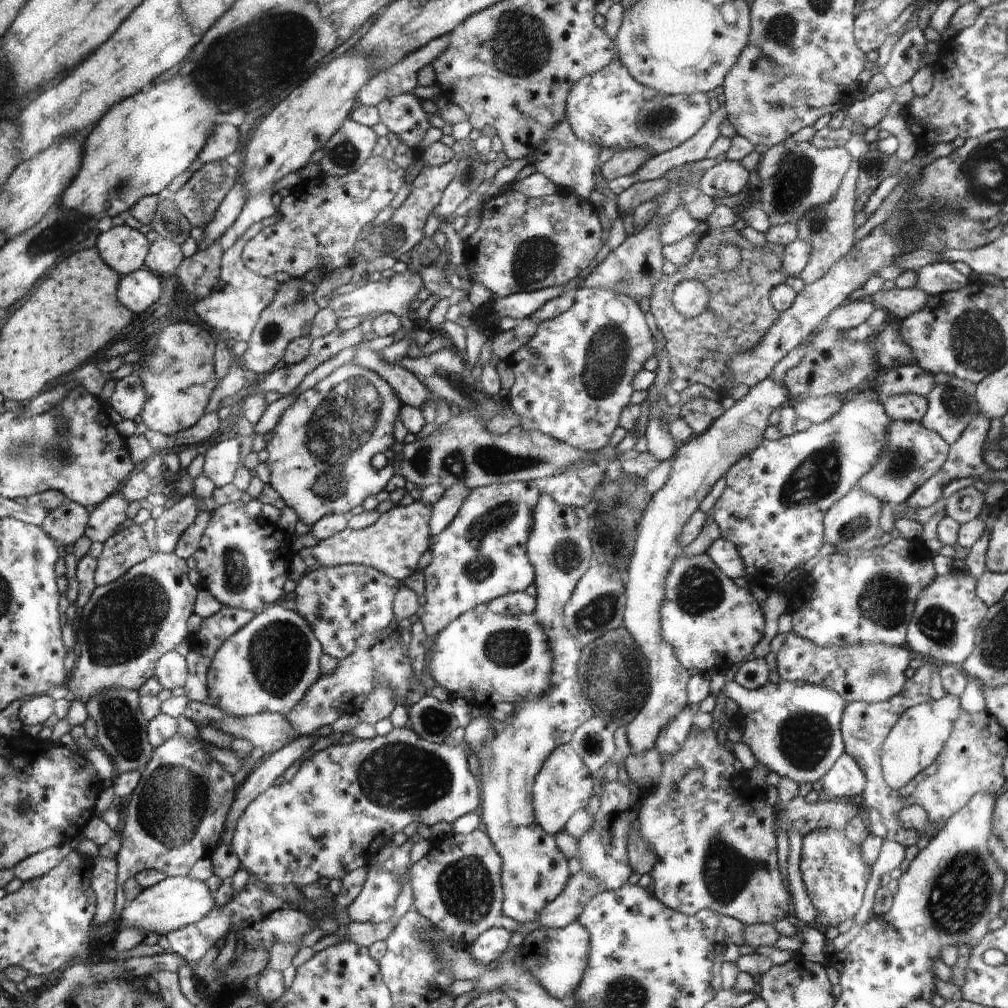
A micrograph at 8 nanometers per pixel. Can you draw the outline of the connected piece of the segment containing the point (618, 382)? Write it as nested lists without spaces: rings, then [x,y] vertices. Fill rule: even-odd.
[[[579,288],[573,298],[573,304],[565,312],[551,320],[538,323],[536,334],[532,336],[532,339],[506,360],[514,374],[514,383],[508,394],[509,406],[520,416],[520,422],[522,422],[520,426],[524,430],[540,430],[540,432],[544,432],[544,434],[548,434],[548,436],[552,436],[552,438],[556,438],[560,442],[566,442],[566,444],[570,444],[574,448],[580,448],[584,452],[597,452],[600,448],[609,445],[612,434],[619,426],[620,414],[625,407],[631,405],[630,397],[634,392],[632,380],[640,370],[643,370],[646,361],[655,356],[654,352],[655,340],[651,328],[647,324],[644,312],[640,310],[639,304],[636,304],[636,300],[632,300],[630,296],[616,294],[610,288]]]

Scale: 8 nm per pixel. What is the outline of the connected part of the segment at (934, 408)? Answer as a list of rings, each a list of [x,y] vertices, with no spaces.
[[[954,376],[948,382],[935,384],[927,395],[928,409],[921,424],[928,431],[936,432],[949,446],[954,444],[976,416],[979,416],[978,402],[975,398],[975,385],[968,380]]]

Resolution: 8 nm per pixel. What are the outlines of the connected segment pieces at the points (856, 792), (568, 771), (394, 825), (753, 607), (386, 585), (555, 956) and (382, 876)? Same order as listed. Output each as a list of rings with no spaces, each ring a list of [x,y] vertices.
[[[842,754],[820,779],[823,793],[831,798],[858,801],[866,785],[866,776],[850,754]]]
[[[570,743],[554,750],[538,772],[532,788],[532,802],[536,823],[551,836],[565,830],[570,816],[587,808],[593,795],[594,782],[580,756],[572,750]]]
[[[409,726],[396,727],[386,736],[377,735],[370,740],[356,740],[352,744],[331,745],[306,759],[290,782],[281,779],[270,784],[260,796],[256,796],[256,799],[246,806],[246,810],[234,827],[234,838],[232,838],[231,846],[236,856],[238,856],[238,860],[240,860],[241,868],[248,871],[252,879],[260,880],[260,883],[265,886],[290,883],[296,884],[298,887],[308,886],[317,883],[322,877],[341,880],[349,871],[367,867],[373,860],[375,853],[389,844],[394,834],[403,832],[404,828],[409,825],[417,823],[431,827],[439,822],[447,822],[452,825],[454,820],[479,811],[480,807],[479,783],[476,782],[476,778],[472,776],[468,768],[468,751],[464,745],[448,746],[448,744],[428,742],[428,740],[417,736],[416,732],[411,730]]]
[[[704,553],[680,556],[672,564],[666,576],[660,630],[684,669],[706,674],[712,669],[726,672],[754,653],[765,632],[765,617],[750,590],[739,588]]]
[[[364,564],[317,566],[298,581],[294,610],[316,628],[316,637],[320,636],[320,645],[324,644],[323,654],[342,660],[352,654],[360,634],[390,629],[394,598],[401,586],[400,581]]]
[[[577,920],[564,928],[536,928],[532,930],[511,954],[510,959],[524,972],[530,972],[550,996],[564,1002],[571,1002],[590,958],[590,936]]]
[[[370,868],[364,887],[348,906],[350,921],[387,923],[403,886],[388,870]]]

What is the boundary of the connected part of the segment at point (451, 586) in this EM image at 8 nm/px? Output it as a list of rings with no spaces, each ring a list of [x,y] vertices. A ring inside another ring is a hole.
[[[510,482],[509,484],[492,484],[472,489],[466,496],[464,504],[450,525],[438,534],[436,543],[431,546],[432,562],[424,569],[424,604],[425,613],[420,618],[424,626],[425,662],[430,660],[430,646],[452,620],[466,612],[474,611],[479,604],[488,604],[512,592],[526,591],[534,583],[534,570],[526,546],[534,524],[534,508],[540,500],[542,492],[536,482]]]

